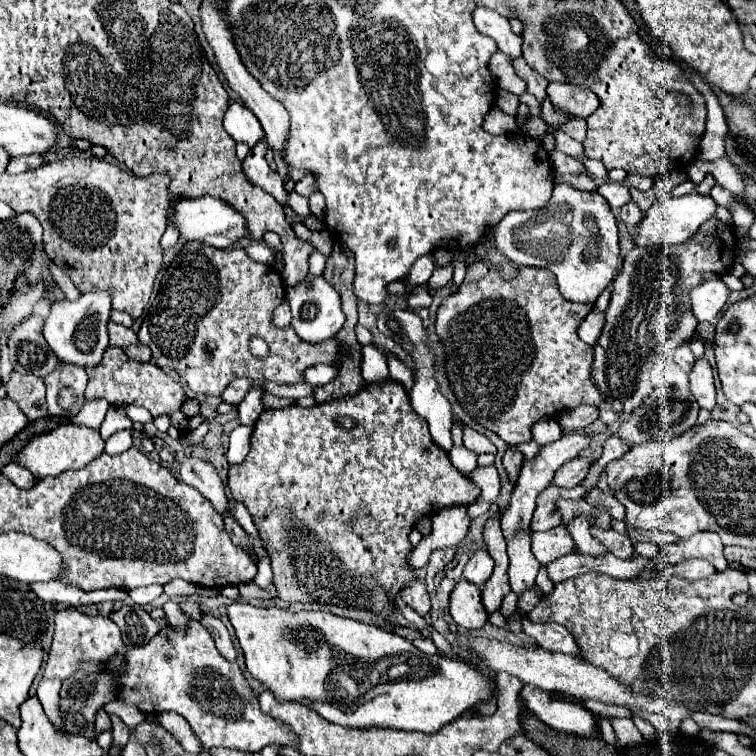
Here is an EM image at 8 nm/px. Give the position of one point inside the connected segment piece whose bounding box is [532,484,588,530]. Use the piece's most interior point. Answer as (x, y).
(547, 516)

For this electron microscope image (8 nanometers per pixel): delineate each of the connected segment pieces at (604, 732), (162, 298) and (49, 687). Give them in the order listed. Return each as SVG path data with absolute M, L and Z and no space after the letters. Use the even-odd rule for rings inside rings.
M600 718L598 720L598 732L600 736L608 742L608 744L616 744L616 736L612 732L612 726L610 726L610 720L608 718Z
M186 242L182 250L174 256L170 266L166 268L160 290L156 294L156 300L152 302L140 330L138 338L142 344L150 346L152 360L160 368L168 368L178 378L182 378L196 394L204 396L220 396L226 388L226 384L234 378L252 378L254 386L248 390L248 394L238 404L238 416L242 424L254 426L258 416L264 412L264 382L276 382L276 384L296 384L304 382L304 370L314 364L340 364L344 356L344 348L336 338L324 340L320 344L310 344L298 338L292 326L276 328L272 324L272 316L278 304L282 304L286 298L284 280L278 270L274 270L268 264L260 264L248 258L244 248L230 248L220 250L202 242ZM258 336L268 344L270 354L266 358L254 358L250 352L250 338Z
M42 678L40 684L38 684L36 694L38 694L38 698L44 706L44 712L46 712L48 720L54 724L54 728L60 730L60 732L66 732L64 724L62 724L62 718L60 718L60 696L58 696L60 682L62 682L60 678Z

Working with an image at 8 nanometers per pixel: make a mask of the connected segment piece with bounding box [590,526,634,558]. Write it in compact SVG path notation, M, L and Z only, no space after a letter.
M592 526L590 534L604 544L604 548L608 552L612 552L618 558L628 558L634 556L634 544L630 542L630 538L626 534L618 534L614 528L600 528L600 526Z

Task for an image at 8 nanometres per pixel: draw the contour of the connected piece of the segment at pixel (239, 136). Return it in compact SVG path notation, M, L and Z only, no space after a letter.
M232 102L226 116L224 116L224 130L236 140L244 142L246 146L254 148L258 142L264 140L264 130L258 118L244 108L242 102Z

